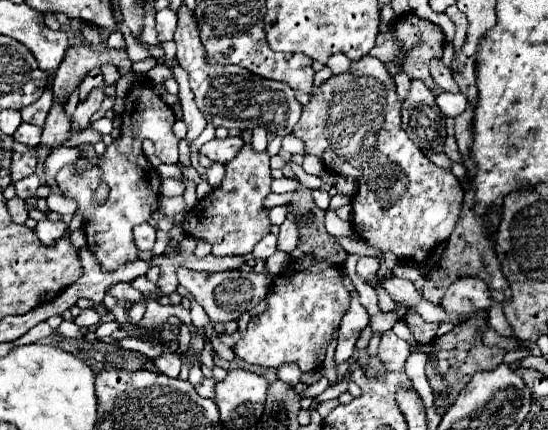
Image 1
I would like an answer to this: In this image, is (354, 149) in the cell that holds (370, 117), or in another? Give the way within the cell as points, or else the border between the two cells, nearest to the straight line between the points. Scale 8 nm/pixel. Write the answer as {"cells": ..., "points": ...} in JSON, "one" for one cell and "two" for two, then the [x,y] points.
{"cells":"one","points":[[354,148]]}

